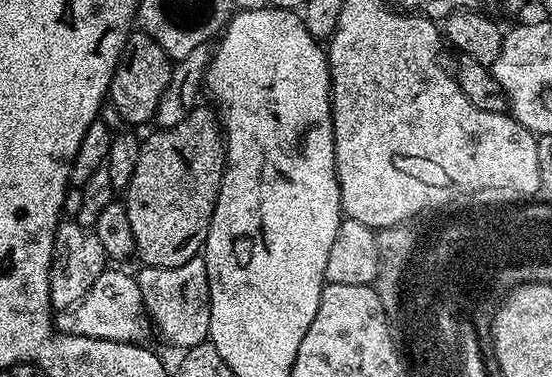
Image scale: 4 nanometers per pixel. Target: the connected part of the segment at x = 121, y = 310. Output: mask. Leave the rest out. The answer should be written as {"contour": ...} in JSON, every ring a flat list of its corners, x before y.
{"contour":[[108,267,92,283,92,291,84,295,84,299,72,309,61,310,56,317,56,328,59,333,75,333,92,339,105,341,125,341,142,343,152,333,152,322,146,316,146,308,140,295,140,287,135,274,125,273,125,268]]}

